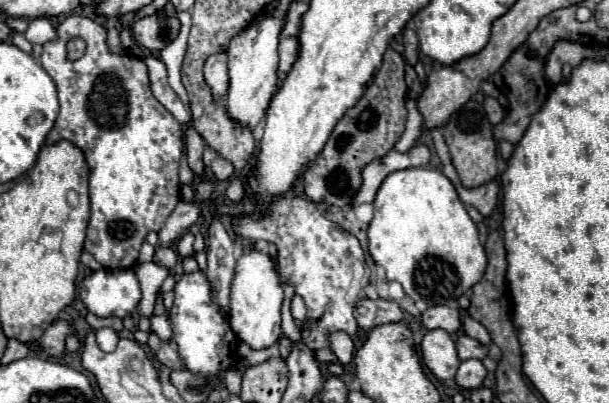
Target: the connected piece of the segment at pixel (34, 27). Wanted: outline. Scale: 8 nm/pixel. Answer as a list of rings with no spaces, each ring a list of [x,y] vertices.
[[[35,18],[29,22],[29,28],[23,34],[31,44],[45,44],[49,40],[55,40],[55,26],[47,18]]]

